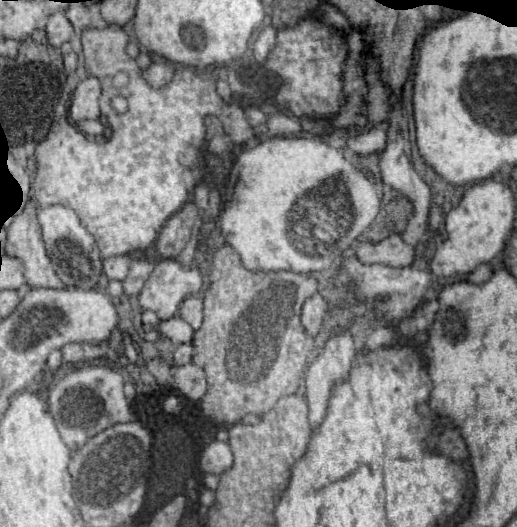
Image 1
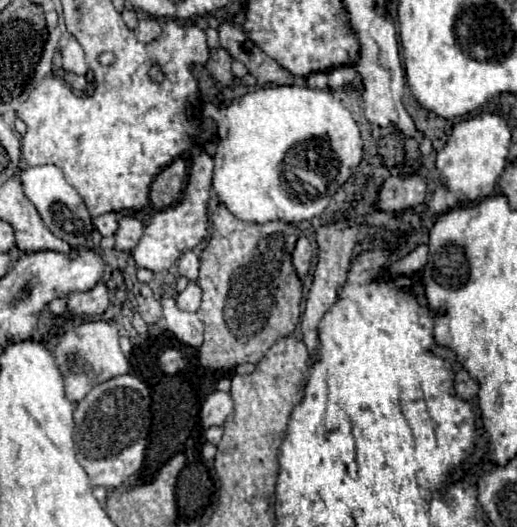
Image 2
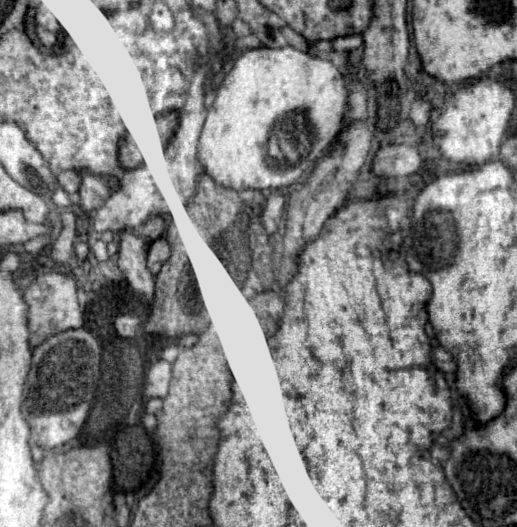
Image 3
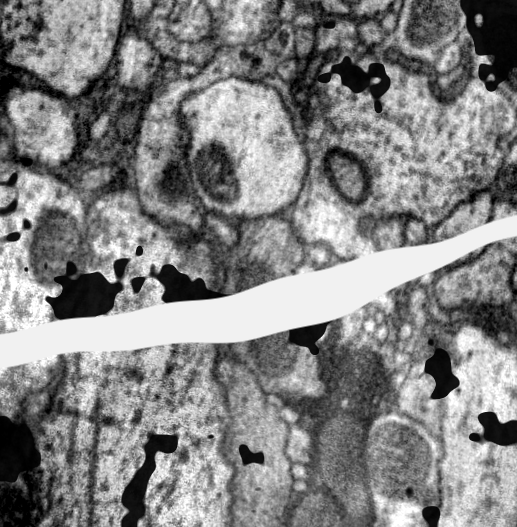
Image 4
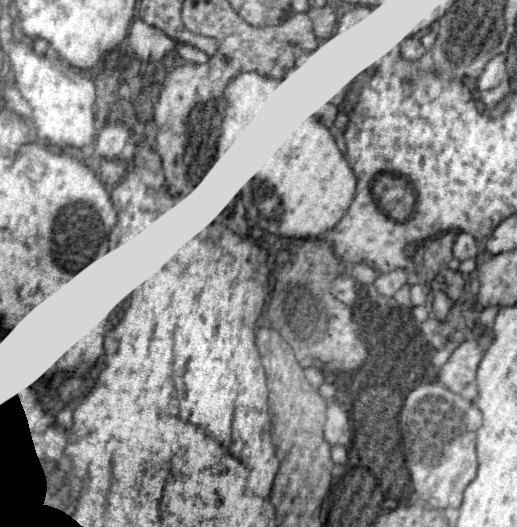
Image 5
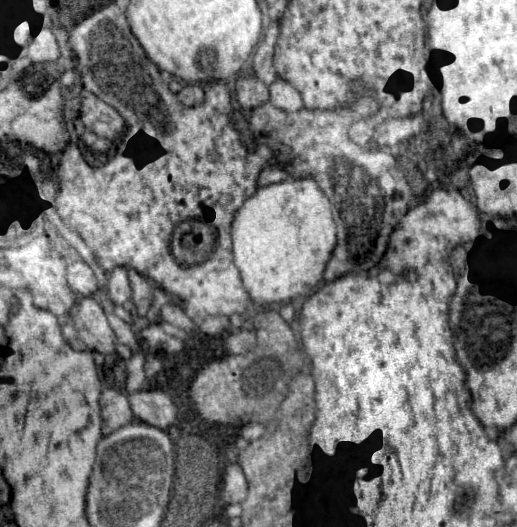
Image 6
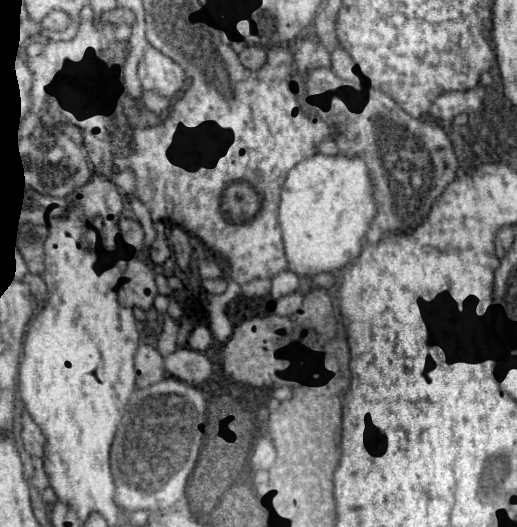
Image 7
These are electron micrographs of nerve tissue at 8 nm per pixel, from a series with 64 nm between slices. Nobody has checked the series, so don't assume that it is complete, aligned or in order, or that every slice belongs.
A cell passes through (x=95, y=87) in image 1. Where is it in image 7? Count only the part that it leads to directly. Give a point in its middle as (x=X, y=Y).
(x=159, y=74)

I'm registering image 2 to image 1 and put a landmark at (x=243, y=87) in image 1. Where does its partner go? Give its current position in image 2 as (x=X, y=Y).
(x=228, y=35)

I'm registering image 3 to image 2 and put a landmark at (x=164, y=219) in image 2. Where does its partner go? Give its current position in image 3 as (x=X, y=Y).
(x=131, y=178)

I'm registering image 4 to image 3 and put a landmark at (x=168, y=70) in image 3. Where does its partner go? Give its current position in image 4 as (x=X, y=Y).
(x=351, y=114)

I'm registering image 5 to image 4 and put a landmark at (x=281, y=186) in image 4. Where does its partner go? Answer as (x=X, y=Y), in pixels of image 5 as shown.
(x=325, y=204)

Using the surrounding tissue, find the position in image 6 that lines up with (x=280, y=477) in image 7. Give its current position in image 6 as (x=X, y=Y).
(x=253, y=514)

